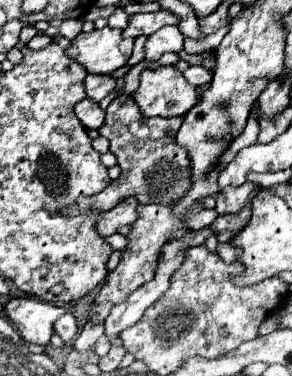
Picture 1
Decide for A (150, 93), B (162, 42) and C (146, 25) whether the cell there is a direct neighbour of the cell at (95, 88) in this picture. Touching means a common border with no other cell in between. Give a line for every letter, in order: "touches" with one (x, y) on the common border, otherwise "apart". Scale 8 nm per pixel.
A: apart
B: apart
C: apart

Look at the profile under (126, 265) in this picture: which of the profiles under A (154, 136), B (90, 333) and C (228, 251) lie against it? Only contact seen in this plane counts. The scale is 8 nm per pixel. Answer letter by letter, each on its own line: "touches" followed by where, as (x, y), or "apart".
A: touches (157, 204)
B: touches (95, 324)
C: apart

